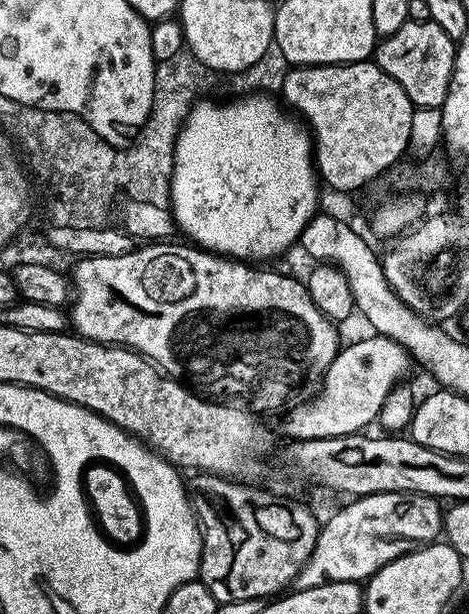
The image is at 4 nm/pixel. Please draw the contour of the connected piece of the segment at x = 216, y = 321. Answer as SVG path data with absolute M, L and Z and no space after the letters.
M157 240L149 244L142 244L126 255L110 256L96 255L83 257L75 261L72 266L72 307L68 310L69 321L73 329L83 338L89 338L91 342L105 342L115 346L125 346L131 350L137 350L144 358L150 359L163 374L184 380L185 385L202 396L209 396L214 400L225 399L225 394L239 394L242 398L251 398L256 405L270 406L275 402L282 406L286 402L286 374L315 374L321 376L332 364L340 349L338 342L339 327L326 317L320 308L312 300L312 296L306 290L305 281L289 278L286 274L277 274L274 270L253 270L253 265L242 260L231 260L225 256L215 256L197 245L185 244L177 246L174 240Z

